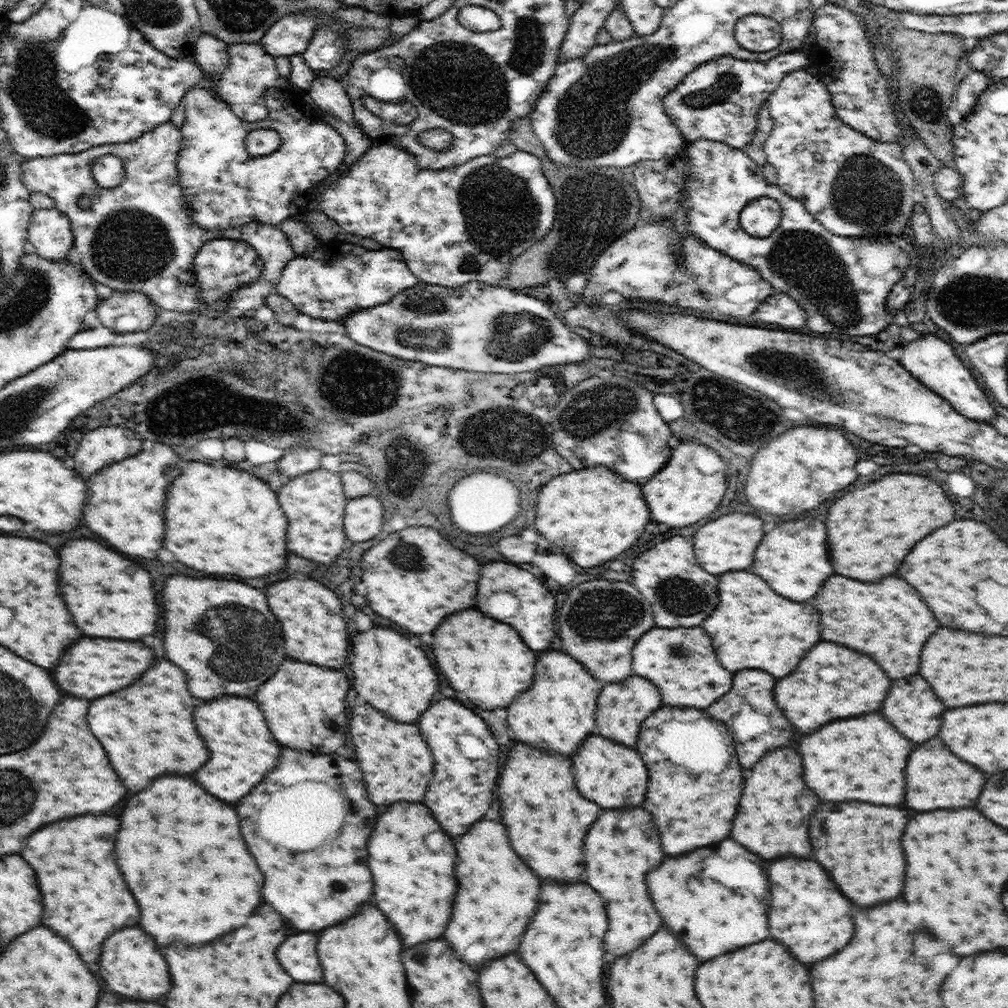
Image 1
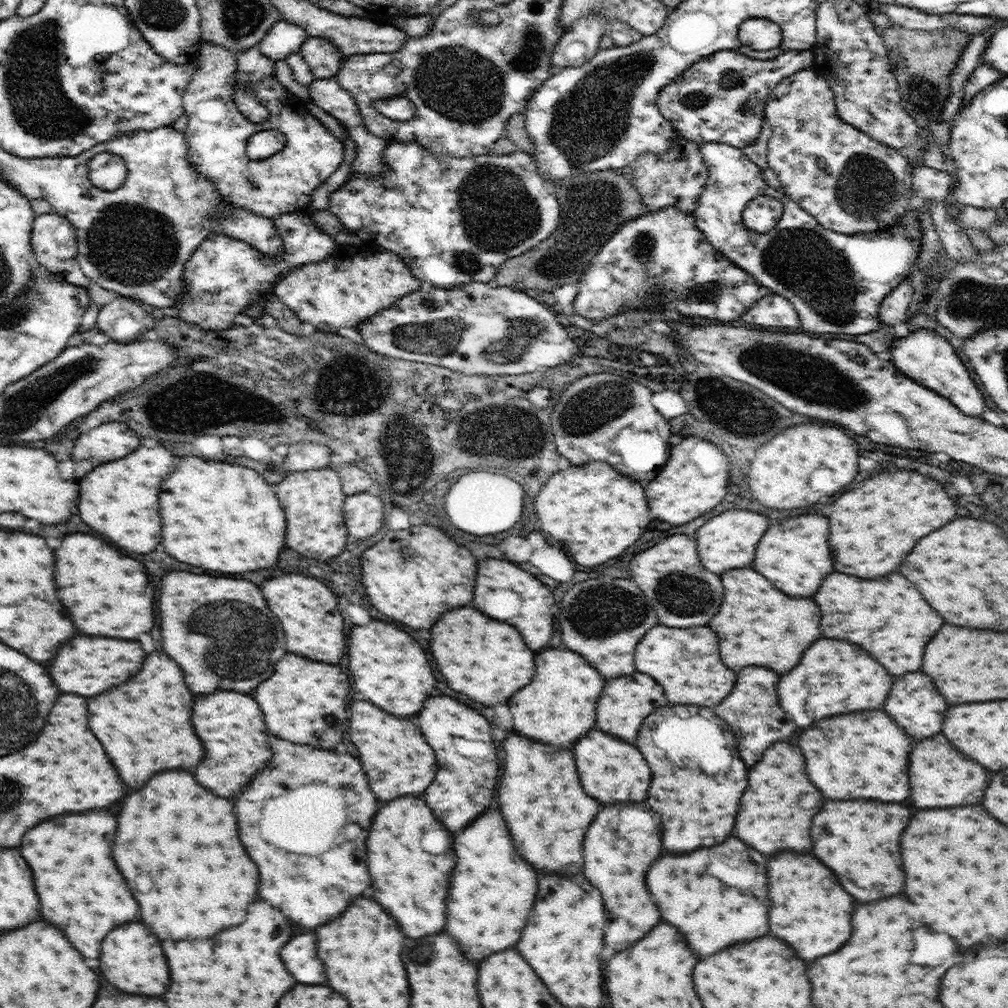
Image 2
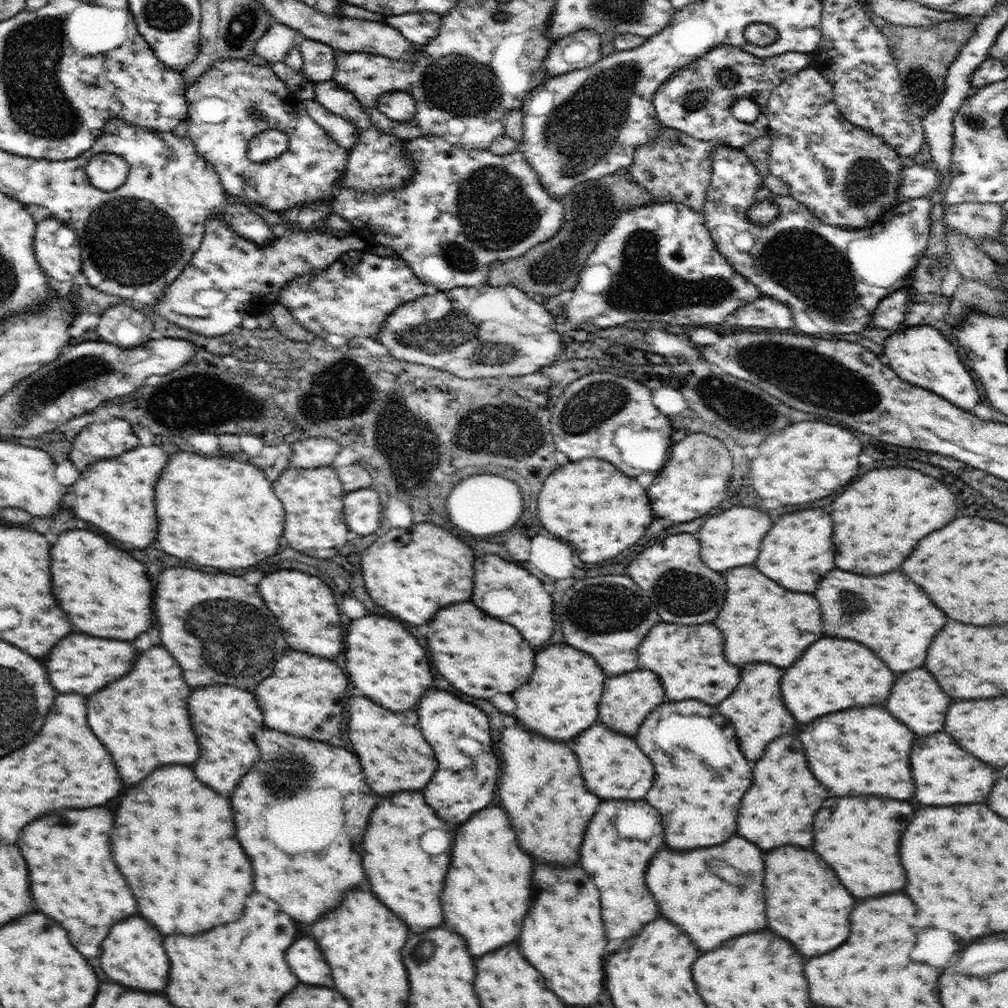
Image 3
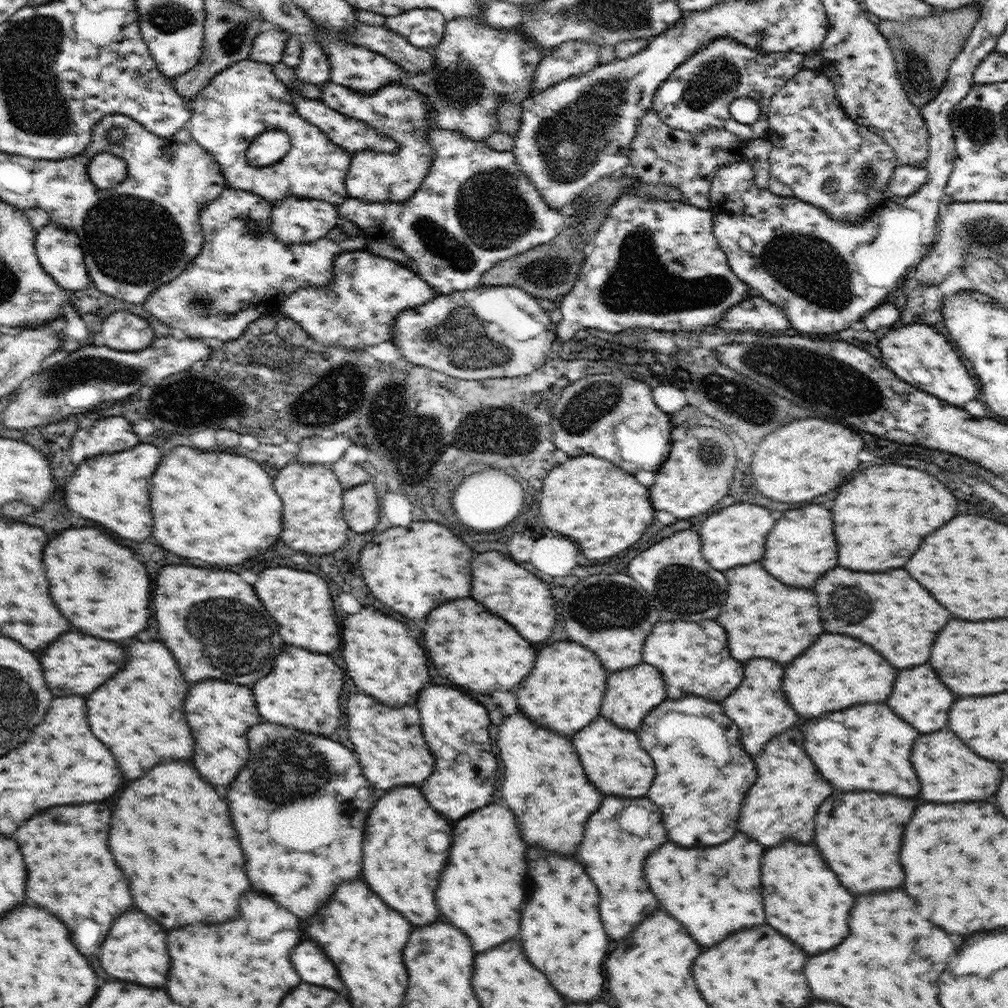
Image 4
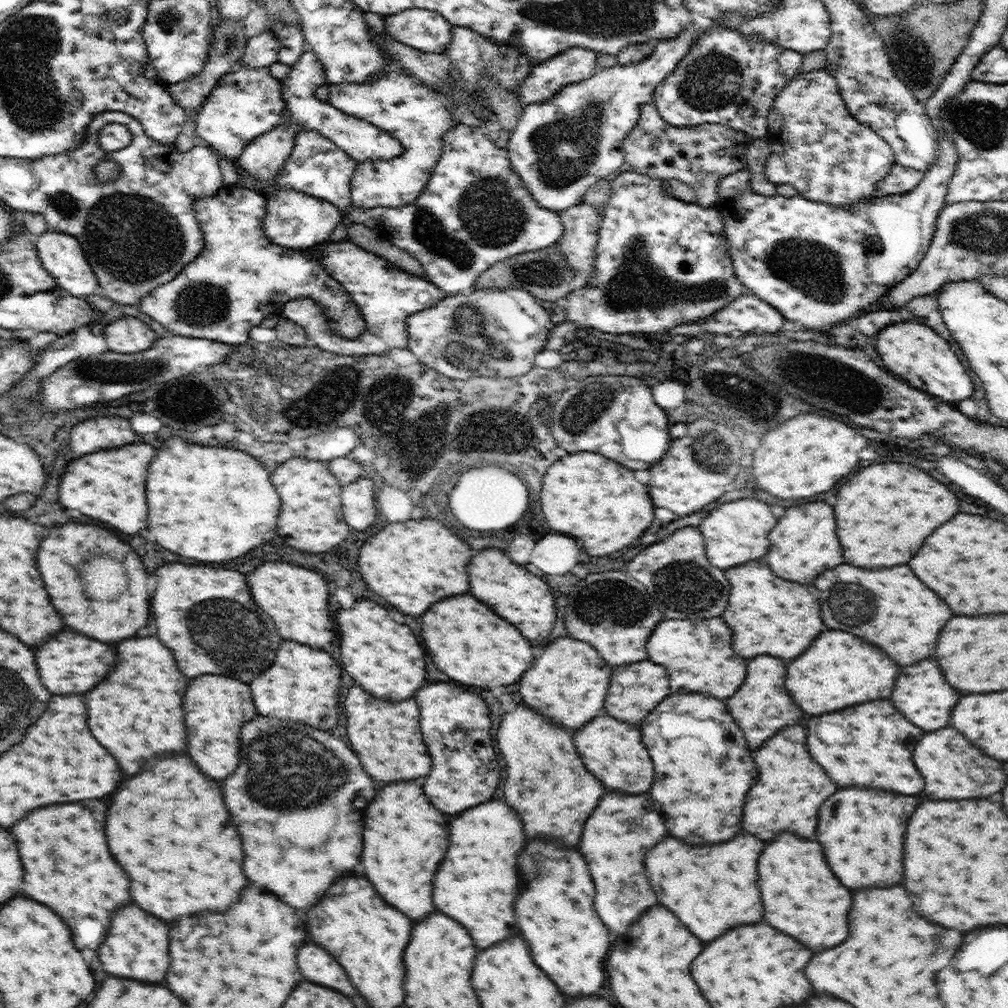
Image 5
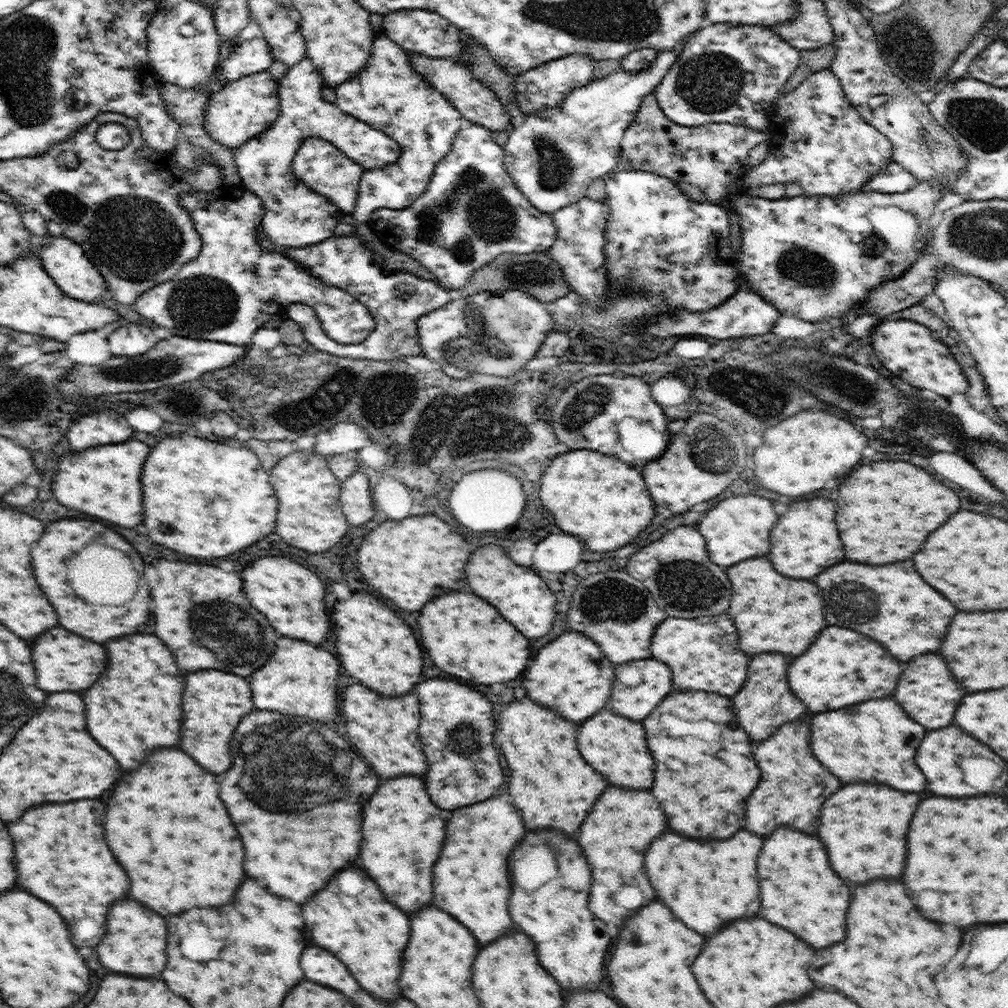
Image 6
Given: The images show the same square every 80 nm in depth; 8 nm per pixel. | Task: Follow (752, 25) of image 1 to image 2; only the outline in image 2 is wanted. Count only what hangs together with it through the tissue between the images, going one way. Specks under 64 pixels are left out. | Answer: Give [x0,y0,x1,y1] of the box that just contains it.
[739,18,781,50]

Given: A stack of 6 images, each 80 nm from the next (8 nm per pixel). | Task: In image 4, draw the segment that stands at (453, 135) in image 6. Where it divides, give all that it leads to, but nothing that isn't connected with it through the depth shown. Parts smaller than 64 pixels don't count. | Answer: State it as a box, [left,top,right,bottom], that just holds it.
[320,81,434,204]

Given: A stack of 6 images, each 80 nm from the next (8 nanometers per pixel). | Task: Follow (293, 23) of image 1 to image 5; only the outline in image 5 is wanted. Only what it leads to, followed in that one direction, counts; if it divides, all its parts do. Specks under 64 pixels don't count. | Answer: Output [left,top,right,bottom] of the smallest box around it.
[238,29,278,68]

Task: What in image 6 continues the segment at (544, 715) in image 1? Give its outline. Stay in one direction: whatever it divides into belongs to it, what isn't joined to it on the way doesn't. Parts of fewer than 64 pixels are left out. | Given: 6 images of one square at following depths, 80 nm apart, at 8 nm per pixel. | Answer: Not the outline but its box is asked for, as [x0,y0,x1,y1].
[524,632,614,724]

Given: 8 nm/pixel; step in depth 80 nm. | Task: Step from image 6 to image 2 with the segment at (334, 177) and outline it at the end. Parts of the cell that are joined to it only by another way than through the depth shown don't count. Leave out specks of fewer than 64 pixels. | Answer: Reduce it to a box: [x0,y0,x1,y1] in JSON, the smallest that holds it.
[183,41,345,220]

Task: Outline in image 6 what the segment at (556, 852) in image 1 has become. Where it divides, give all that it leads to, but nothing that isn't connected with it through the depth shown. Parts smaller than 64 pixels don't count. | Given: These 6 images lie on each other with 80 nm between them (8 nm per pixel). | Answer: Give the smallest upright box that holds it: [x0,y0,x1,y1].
[500,696,608,836]

